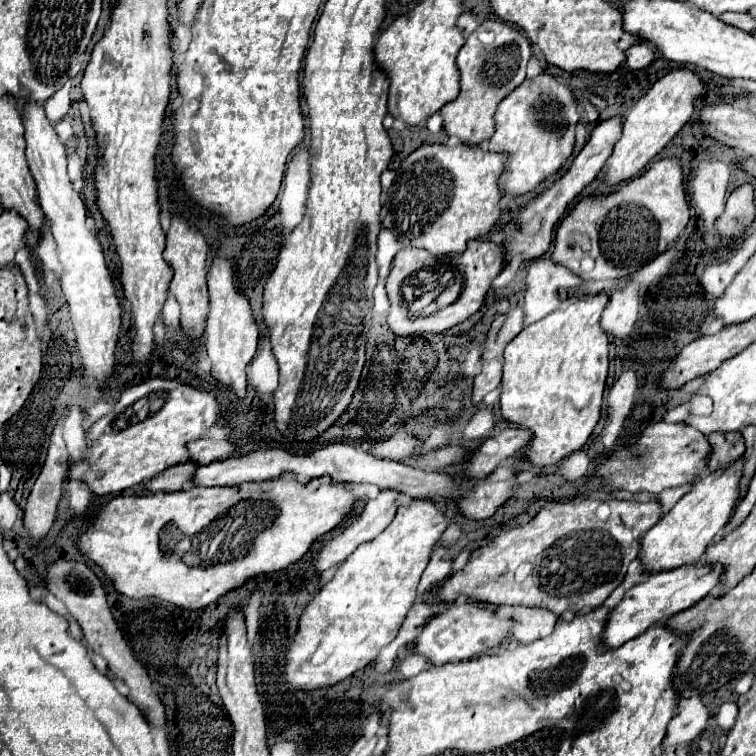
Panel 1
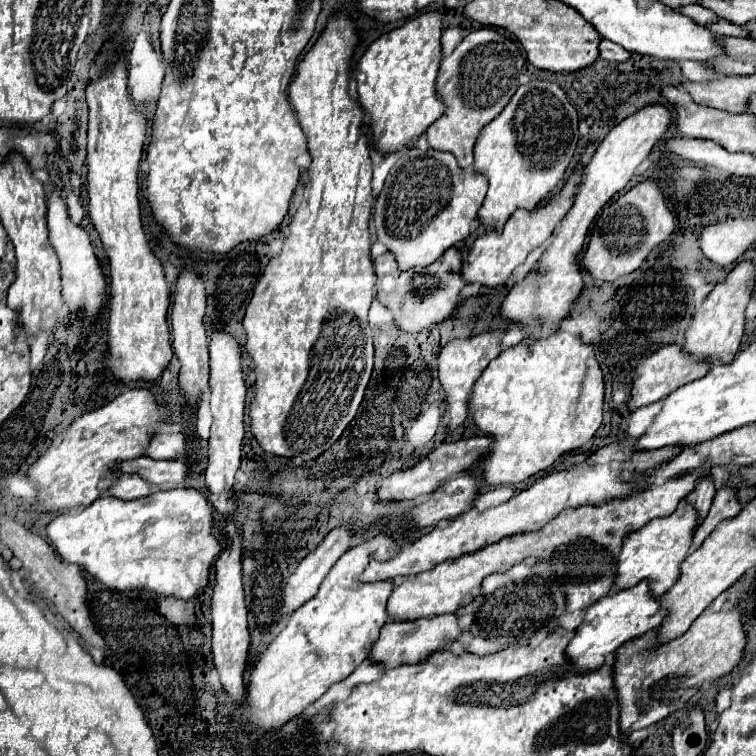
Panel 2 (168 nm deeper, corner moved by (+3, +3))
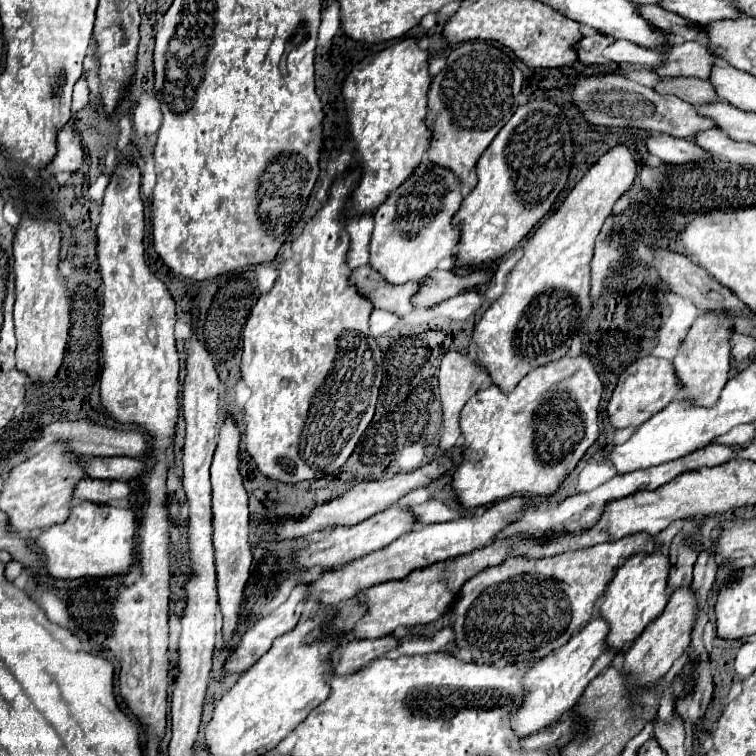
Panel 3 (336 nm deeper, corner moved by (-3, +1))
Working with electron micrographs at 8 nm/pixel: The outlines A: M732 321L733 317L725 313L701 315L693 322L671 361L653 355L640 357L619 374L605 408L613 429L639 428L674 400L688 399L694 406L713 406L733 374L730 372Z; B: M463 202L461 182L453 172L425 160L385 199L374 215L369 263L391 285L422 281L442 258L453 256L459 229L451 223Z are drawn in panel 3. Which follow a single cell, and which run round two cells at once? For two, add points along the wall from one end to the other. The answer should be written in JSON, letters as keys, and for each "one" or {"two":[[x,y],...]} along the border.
{"A":{"two":[[671,361],[676,381],[684,392],[682,394],[683,398]]},"B":"one"}

